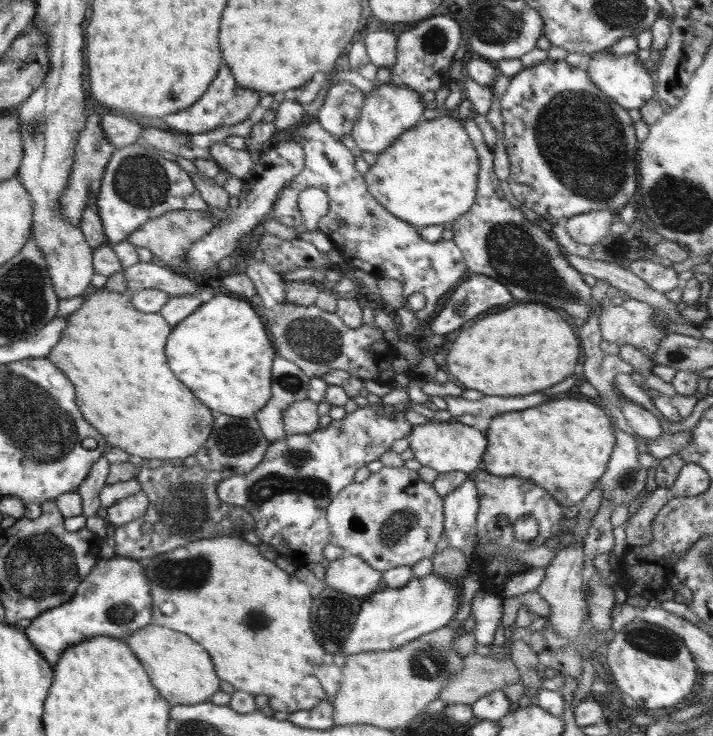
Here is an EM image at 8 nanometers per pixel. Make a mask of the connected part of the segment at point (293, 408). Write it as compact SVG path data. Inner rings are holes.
M309 399L296 401L282 412L288 434L310 434L320 428L317 404Z

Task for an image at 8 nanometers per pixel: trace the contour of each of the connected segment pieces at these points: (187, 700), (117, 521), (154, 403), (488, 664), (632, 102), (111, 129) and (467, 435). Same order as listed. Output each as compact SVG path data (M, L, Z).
M152 622L133 632L126 640L128 648L138 658L158 692L171 704L195 705L210 700L220 690L220 678L214 672L212 660L200 644L188 636Z
M142 490L134 492L132 496L128 495L128 498L117 500L106 509L106 521L110 528L128 524L144 516L148 505L148 497Z
M100 288L84 297L80 308L67 318L60 342L52 348L47 359L54 362L74 384L76 406L110 447L121 448L145 460L166 460L186 458L206 442L214 418L210 410L200 404L168 368L164 346L172 327L160 313L140 312L132 304L130 294Z
M481 650L464 657L464 668L450 677L448 685L444 683L440 699L444 700L446 704L472 705L488 693L495 690L503 691L508 685L517 682L520 682L520 672L516 666L512 666L512 662L499 662L496 656L491 656L487 651Z
M604 49L586 57L583 67L588 74L588 78L605 95L627 111L632 108L639 109L648 100L656 97L655 82L647 71L647 64L642 62L637 54L618 55Z
M114 114L102 116L101 126L105 137L116 149L141 141L140 136L144 128L138 122L132 122L132 118L122 118Z
M432 420L426 424L412 425L408 440L409 448L420 465L430 467L438 473L460 471L472 476L482 467L482 455L488 446L486 437L486 433L458 421L450 423Z

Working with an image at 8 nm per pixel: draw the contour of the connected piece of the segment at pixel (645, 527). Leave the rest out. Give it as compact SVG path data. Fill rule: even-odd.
M657 487L648 498L643 499L634 515L625 522L624 532L628 547L639 547L652 543L652 522L657 512L666 504L673 494L668 488Z

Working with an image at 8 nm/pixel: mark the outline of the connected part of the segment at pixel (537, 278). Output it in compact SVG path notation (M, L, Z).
M472 116L465 120L464 129L478 153L478 184L474 204L452 222L451 230L454 232L452 240L461 250L469 272L500 281L522 303L562 308L575 319L588 320L592 310L601 307L602 302L592 299L592 287L584 281L583 274L568 263L563 249L548 235L547 227L542 222L529 221L514 205L494 173L493 149L486 145Z

